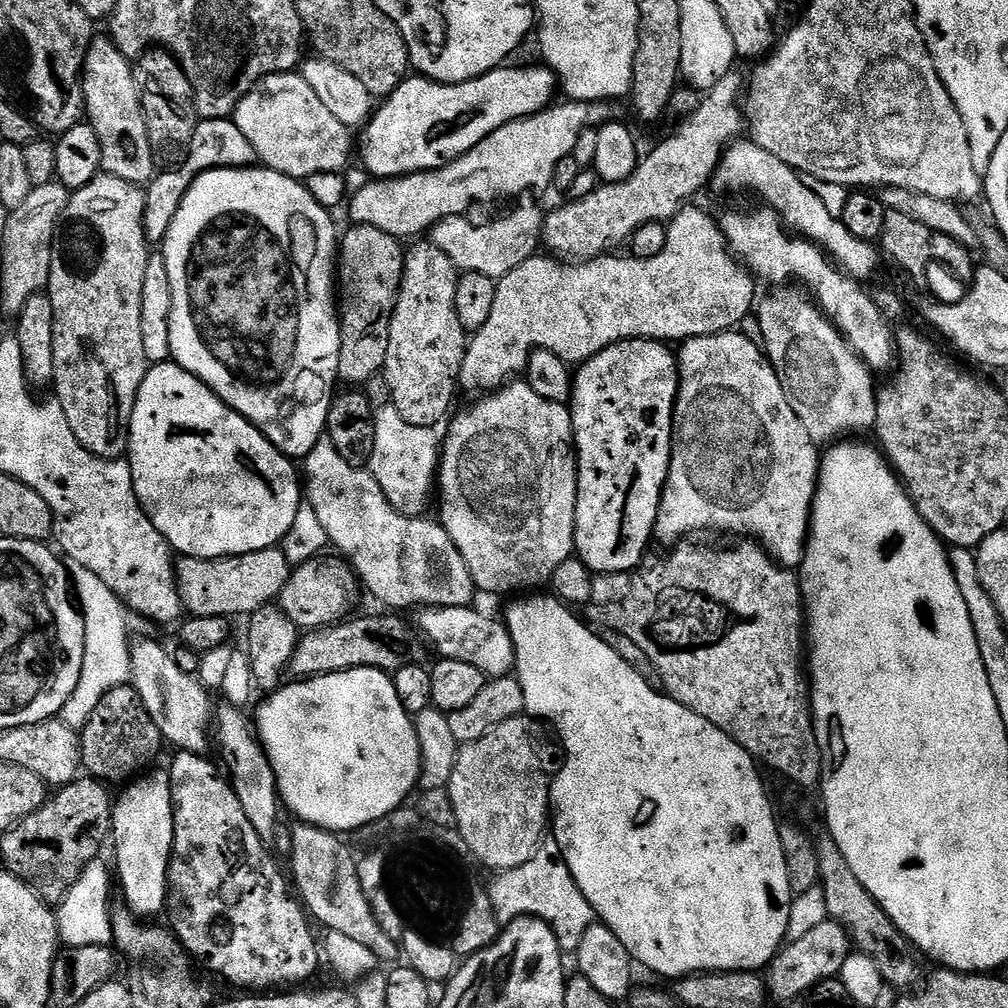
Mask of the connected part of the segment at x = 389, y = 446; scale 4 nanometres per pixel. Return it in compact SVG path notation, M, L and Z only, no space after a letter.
M391 403L385 408L375 409L374 454L370 471L372 477L382 486L388 504L404 516L420 518L428 508L428 499L433 499L434 485L438 480L440 467L441 437L436 428L410 426L402 414Z

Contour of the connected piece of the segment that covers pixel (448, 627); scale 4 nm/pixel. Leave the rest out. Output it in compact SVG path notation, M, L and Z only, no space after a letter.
M425 607L420 616L418 632L429 645L440 651L445 660L470 662L470 666L478 666L485 678L509 675L515 669L516 655L514 642L508 633L508 625L487 616L484 612L475 612L475 607L466 608L430 608Z

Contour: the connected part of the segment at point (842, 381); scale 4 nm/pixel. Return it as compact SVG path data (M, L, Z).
M787 284L771 289L770 294L759 299L756 306L758 328L765 356L781 383L782 392L791 410L805 427L812 441L824 446L839 438L871 431L877 420L877 385L874 386L874 374L864 360L845 342L836 325L828 319L813 302L809 293L800 286Z

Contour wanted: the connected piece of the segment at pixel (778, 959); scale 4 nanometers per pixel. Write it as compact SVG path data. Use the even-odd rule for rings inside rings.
M831 918L809 930L802 938L785 943L766 969L766 992L778 1002L799 1000L823 980L839 977L843 963L853 951L854 945L848 932Z

